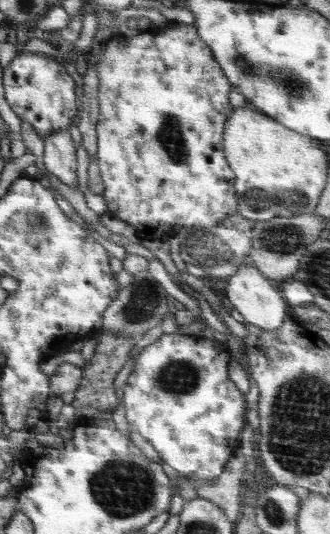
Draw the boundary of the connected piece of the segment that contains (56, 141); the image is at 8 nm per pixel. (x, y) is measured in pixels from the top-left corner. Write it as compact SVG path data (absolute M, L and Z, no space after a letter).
M57 129L44 136L43 161L47 171L58 177L68 187L76 187L76 146L70 132Z

